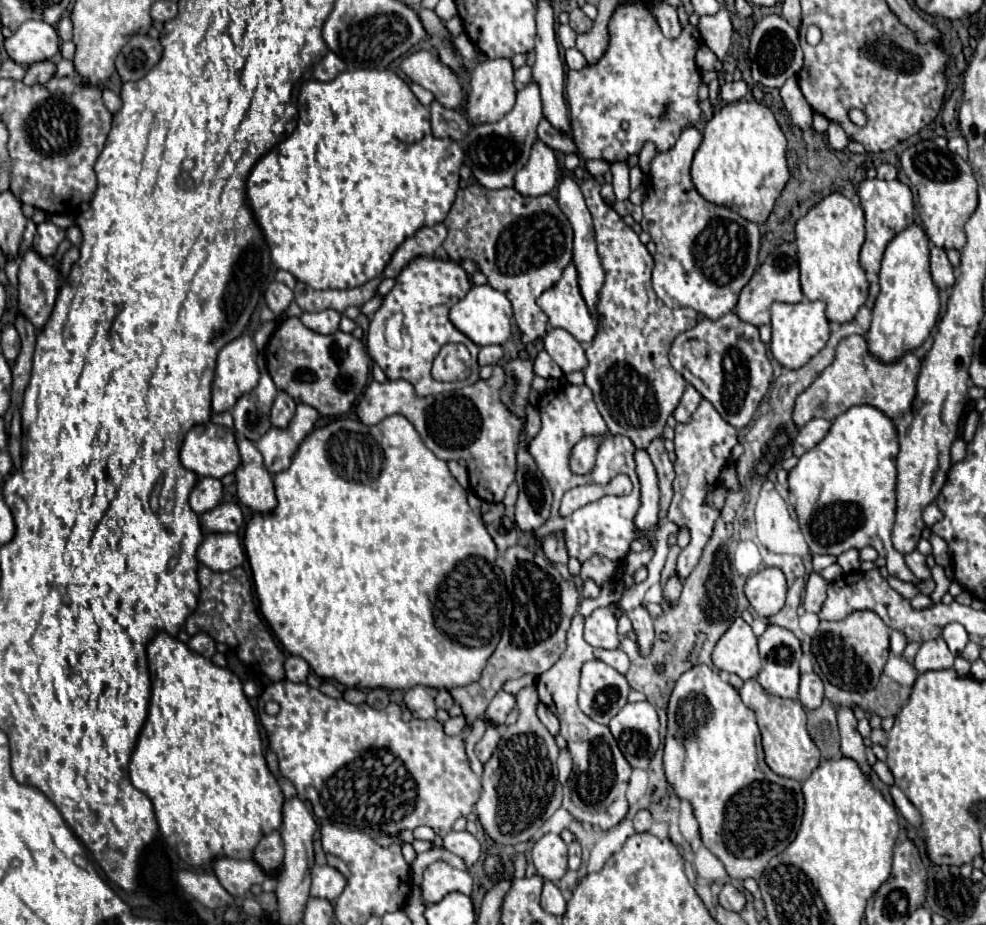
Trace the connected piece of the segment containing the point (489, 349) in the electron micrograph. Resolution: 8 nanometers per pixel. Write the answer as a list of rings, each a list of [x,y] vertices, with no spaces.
[[[493,344],[493,346],[481,346],[481,350],[479,350],[479,364],[481,366],[485,366],[485,364],[495,366],[495,364],[499,364],[501,356],[503,356],[501,346],[497,346],[497,344]]]

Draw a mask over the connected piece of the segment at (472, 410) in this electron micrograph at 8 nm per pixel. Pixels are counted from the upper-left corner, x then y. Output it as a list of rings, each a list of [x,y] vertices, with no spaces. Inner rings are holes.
[[[495,366],[489,380],[479,380],[457,392],[445,392],[437,396],[417,398],[413,386],[407,380],[371,382],[365,388],[363,398],[355,406],[359,420],[367,426],[379,424],[391,414],[403,414],[425,440],[425,446],[441,460],[465,460],[469,470],[471,490],[485,502],[499,504],[507,486],[515,480],[515,446],[517,432],[523,422],[509,416],[509,410],[499,400],[499,388],[503,380],[503,368]],[[463,424],[463,432],[461,432]]]

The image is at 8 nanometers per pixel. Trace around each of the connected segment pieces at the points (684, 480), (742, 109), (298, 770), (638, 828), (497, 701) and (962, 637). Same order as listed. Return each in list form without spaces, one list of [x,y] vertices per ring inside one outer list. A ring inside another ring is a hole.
[[[701,400],[699,408],[695,410],[691,422],[687,424],[677,424],[675,428],[675,480],[673,480],[673,490],[675,496],[671,500],[669,506],[669,514],[667,520],[675,522],[677,526],[687,526],[691,532],[691,542],[681,550],[679,560],[677,560],[677,576],[679,578],[687,578],[691,574],[691,570],[695,568],[703,546],[707,544],[711,530],[713,530],[713,522],[717,520],[719,512],[705,506],[705,496],[709,490],[713,490],[713,486],[709,484],[709,480],[717,480],[721,468],[725,466],[731,448],[737,444],[737,430],[725,422],[719,412],[707,402]]]
[[[737,100],[723,106],[707,122],[703,142],[693,158],[691,178],[705,200],[725,206],[751,222],[765,222],[789,180],[785,150],[787,140],[771,110],[755,100]]]
[[[281,680],[281,682],[275,682],[271,686],[267,686],[263,690],[263,694],[259,696],[259,720],[265,728],[265,734],[267,734],[267,740],[269,740],[269,748],[277,754],[279,758],[279,772],[293,782],[293,786],[297,788],[297,796],[311,802],[313,806],[313,814],[319,816],[319,818],[327,818],[331,822],[337,822],[337,824],[345,824],[345,826],[355,826],[355,828],[371,828],[375,832],[383,832],[383,834],[399,834],[401,830],[409,828],[409,830],[415,830],[417,826],[429,826],[435,830],[435,834],[439,836],[445,836],[447,832],[451,832],[451,826],[457,818],[461,816],[467,816],[477,798],[479,798],[479,790],[481,790],[481,784],[479,784],[479,778],[473,774],[473,770],[469,768],[469,760],[467,760],[467,754],[465,754],[465,738],[469,734],[469,730],[463,730],[459,736],[445,736],[443,734],[443,726],[437,722],[437,720],[409,720],[409,722],[403,722],[401,720],[401,708],[397,704],[389,704],[387,708],[383,710],[375,710],[367,704],[349,704],[345,702],[343,698],[341,700],[335,700],[335,698],[329,698],[325,696],[323,692],[307,686],[307,684],[293,684],[289,680]],[[265,700],[275,700],[279,702],[281,710],[277,716],[267,716],[265,710],[263,710],[263,704]]]
[[[639,810],[633,818],[633,824],[635,824],[635,832],[647,832],[653,824],[653,818],[651,818],[649,810]]]
[[[501,690],[491,700],[491,704],[489,704],[487,712],[485,712],[485,720],[491,726],[501,726],[501,724],[505,724],[505,718],[513,710],[513,706],[515,706],[515,696],[505,692],[505,690]]]
[[[947,624],[947,626],[943,628],[943,638],[945,638],[949,650],[951,650],[955,656],[959,656],[959,654],[963,652],[965,644],[969,642],[969,636],[967,636],[967,632],[965,632],[965,628],[963,628],[961,624]]]

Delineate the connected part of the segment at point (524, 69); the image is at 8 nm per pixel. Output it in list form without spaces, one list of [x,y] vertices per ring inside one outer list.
[[[521,66],[519,70],[515,70],[515,90],[521,90],[527,82],[531,80],[531,68],[529,66]]]

